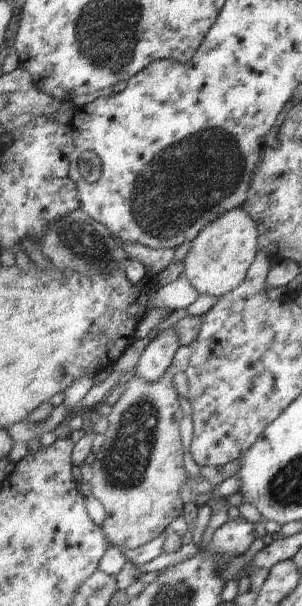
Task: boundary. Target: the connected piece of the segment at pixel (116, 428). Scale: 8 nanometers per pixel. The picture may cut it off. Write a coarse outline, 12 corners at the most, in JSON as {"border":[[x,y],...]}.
{"border":[[134,375],[90,464],[111,545],[184,516],[185,414],[174,376]]}

